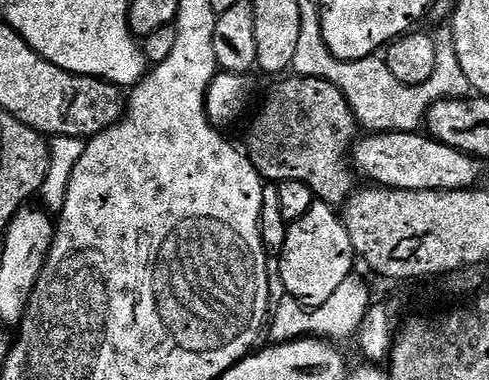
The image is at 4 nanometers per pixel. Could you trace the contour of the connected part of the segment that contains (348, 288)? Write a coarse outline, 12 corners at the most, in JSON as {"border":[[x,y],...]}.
{"border":[[350,276],[327,304],[276,303],[268,341],[341,344],[364,324],[369,286]]}

